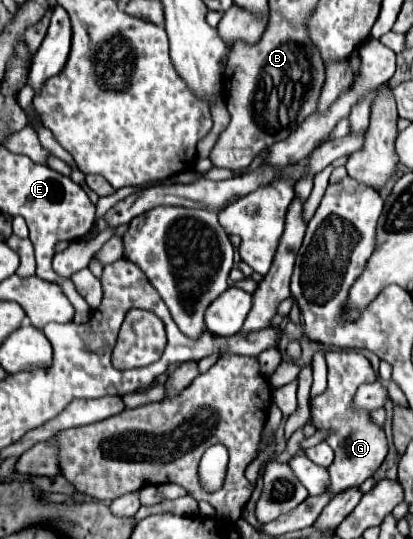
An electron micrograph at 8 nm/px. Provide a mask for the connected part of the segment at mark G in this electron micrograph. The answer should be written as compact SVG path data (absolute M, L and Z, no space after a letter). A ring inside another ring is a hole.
M327 352L327 390L311 400L311 420L317 428L329 428L331 434L327 444L335 452L333 464L327 468L329 486L327 492L331 496L341 494L353 486L363 484L373 472L381 466L387 456L387 438L385 432L369 420L369 414L351 414L351 398L357 388L365 382L375 382L377 376L369 364L369 360L359 352Z

